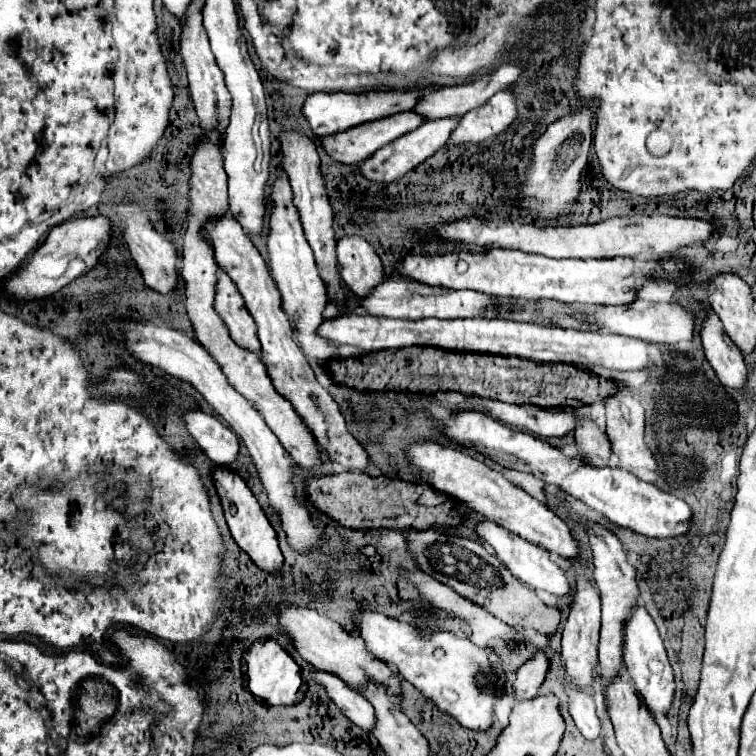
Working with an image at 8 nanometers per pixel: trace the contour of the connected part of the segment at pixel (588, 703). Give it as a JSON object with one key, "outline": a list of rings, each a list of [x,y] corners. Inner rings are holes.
{"outline":[[[567,682],[565,684],[565,690],[569,694],[569,700],[571,700],[571,716],[577,724],[577,728],[581,730],[581,734],[587,738],[587,740],[597,740],[599,734],[601,734],[601,722],[597,718],[597,712],[595,712],[595,704],[593,704],[593,698],[583,694],[575,684]]]}

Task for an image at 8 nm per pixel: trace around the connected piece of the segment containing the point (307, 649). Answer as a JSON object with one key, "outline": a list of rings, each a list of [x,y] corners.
{"outline":[[[281,606],[279,610],[281,610],[281,614],[279,614],[281,628],[285,628],[291,634],[297,652],[307,662],[311,662],[317,670],[333,672],[335,676],[339,676],[345,684],[349,684],[355,690],[363,688],[367,682],[375,680],[377,684],[385,686],[389,696],[401,694],[399,676],[383,660],[379,660],[365,648],[365,642],[361,640],[361,636],[345,632],[337,622],[333,622],[327,616],[321,616],[317,610],[309,610],[303,606]]]}

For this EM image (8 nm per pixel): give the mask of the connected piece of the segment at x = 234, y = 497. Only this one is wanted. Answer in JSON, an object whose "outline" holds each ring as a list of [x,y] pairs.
{"outline":[[[217,468],[215,474],[215,486],[217,486],[217,494],[221,498],[223,510],[225,510],[225,518],[231,530],[231,536],[235,538],[235,542],[241,546],[241,550],[245,550],[251,560],[267,574],[279,574],[281,566],[283,566],[283,554],[279,550],[279,542],[277,542],[277,534],[273,530],[273,526],[269,524],[267,516],[263,514],[263,508],[259,506],[259,502],[255,500],[255,496],[251,494],[251,490],[247,488],[245,480],[227,470],[227,468]]]}

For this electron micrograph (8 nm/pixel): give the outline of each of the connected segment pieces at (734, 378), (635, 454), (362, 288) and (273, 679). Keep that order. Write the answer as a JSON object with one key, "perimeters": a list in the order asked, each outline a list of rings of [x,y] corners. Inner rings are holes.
{"perimeters":[[[[715,312],[707,314],[701,328],[701,338],[703,338],[705,356],[713,366],[719,382],[733,390],[745,388],[747,366],[745,366],[743,354],[739,348],[735,348],[735,344],[725,334],[723,324],[715,316]]],[[[621,382],[619,384],[619,392],[615,396],[609,396],[605,400],[605,408],[607,408],[607,436],[611,440],[611,448],[619,458],[619,468],[633,472],[635,468],[645,468],[649,472],[657,472],[657,460],[651,454],[651,450],[647,448],[645,440],[643,440],[643,430],[645,430],[645,414],[643,414],[643,406],[635,400],[631,388]]],[[[339,236],[337,238],[339,268],[343,268],[343,282],[349,290],[365,298],[379,282],[385,280],[383,264],[371,244],[359,236]]],[[[271,638],[257,640],[245,654],[245,662],[247,662],[247,678],[249,678],[247,688],[251,690],[253,696],[257,696],[259,700],[265,700],[265,704],[271,704],[271,706],[281,706],[281,704],[289,706],[297,702],[297,692],[299,692],[299,686],[303,684],[301,668],[275,640]]]]}

